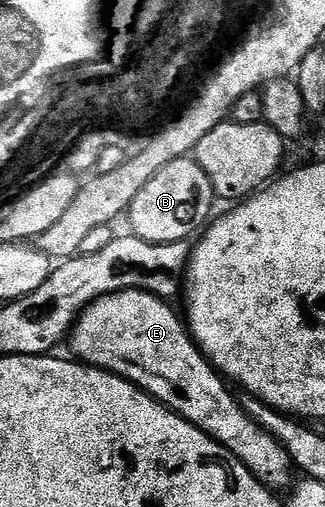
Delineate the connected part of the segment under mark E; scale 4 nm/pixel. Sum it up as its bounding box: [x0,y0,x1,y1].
[69,290,289,488]

